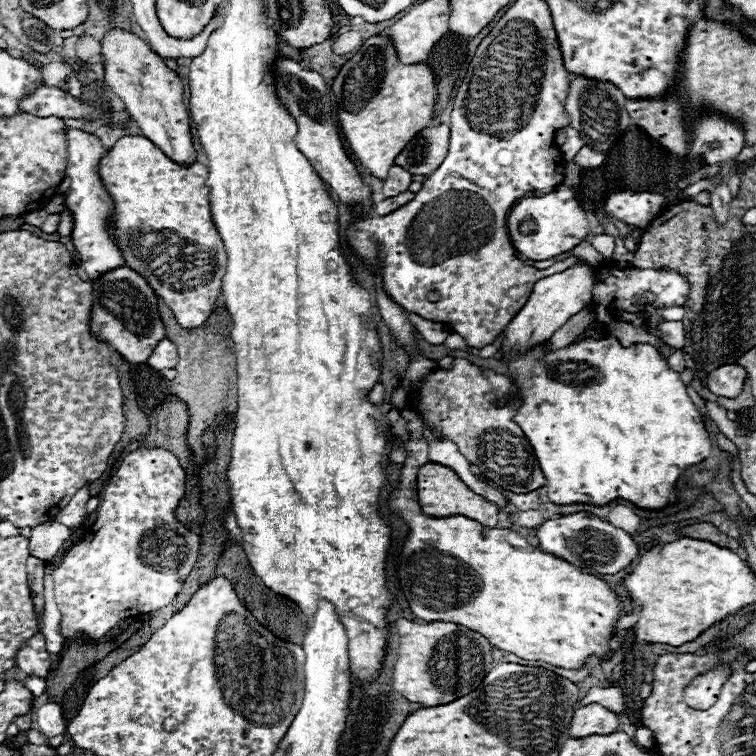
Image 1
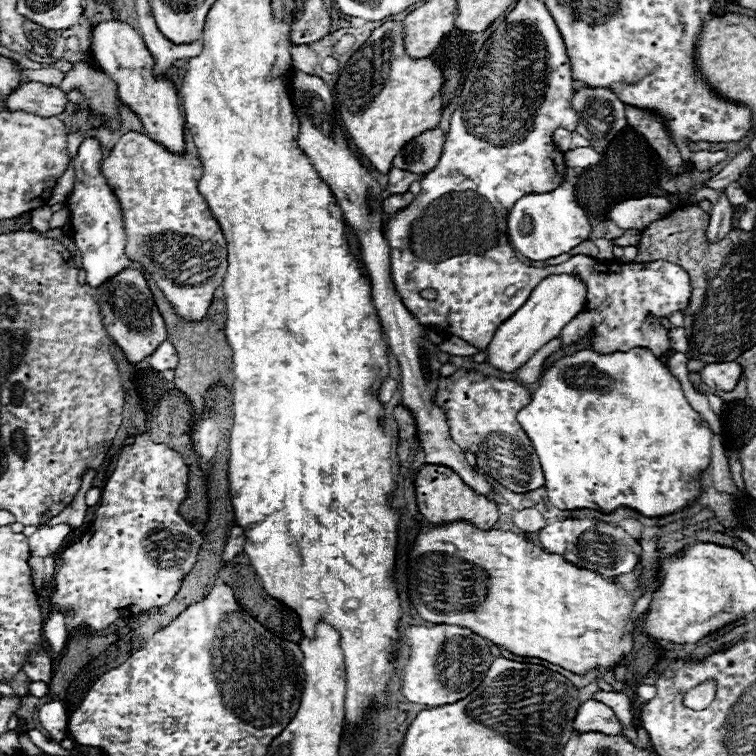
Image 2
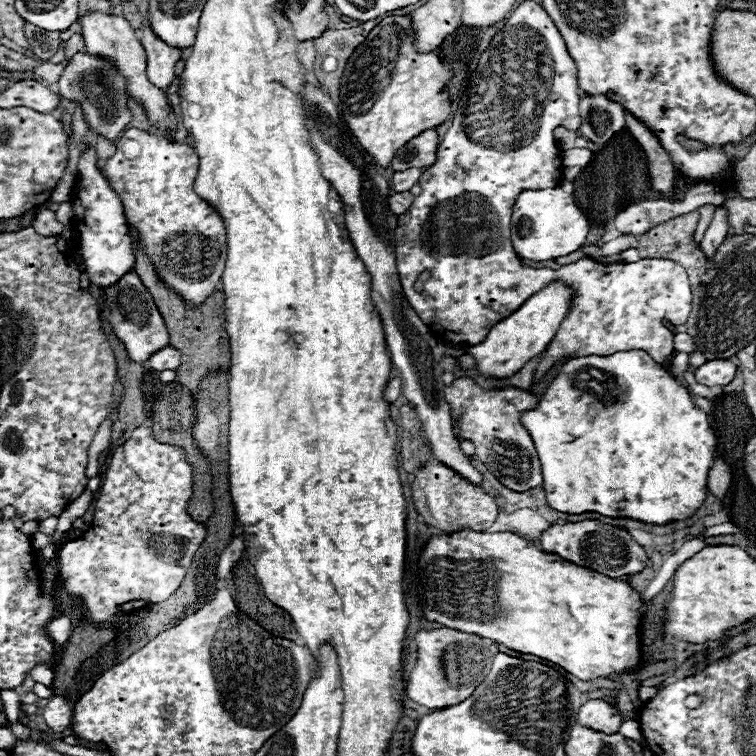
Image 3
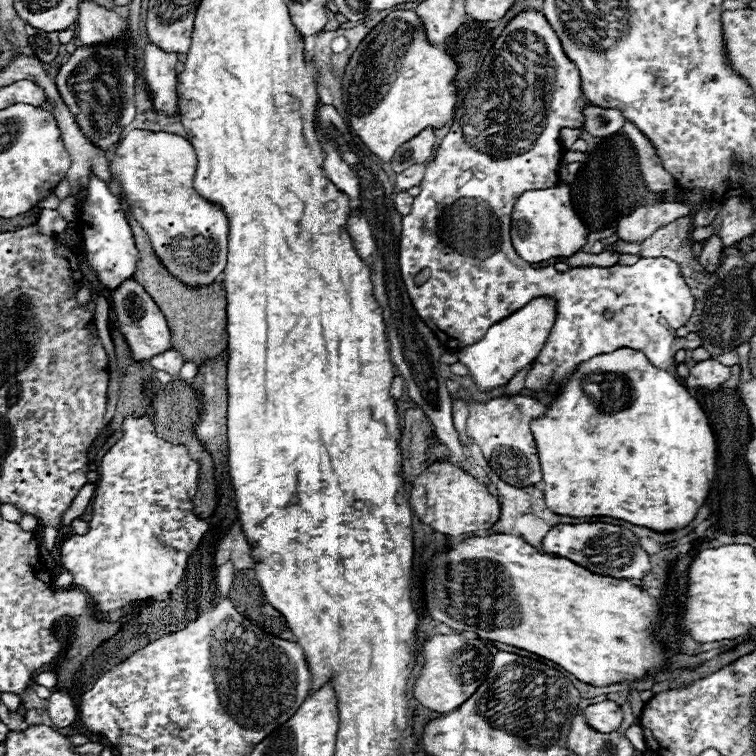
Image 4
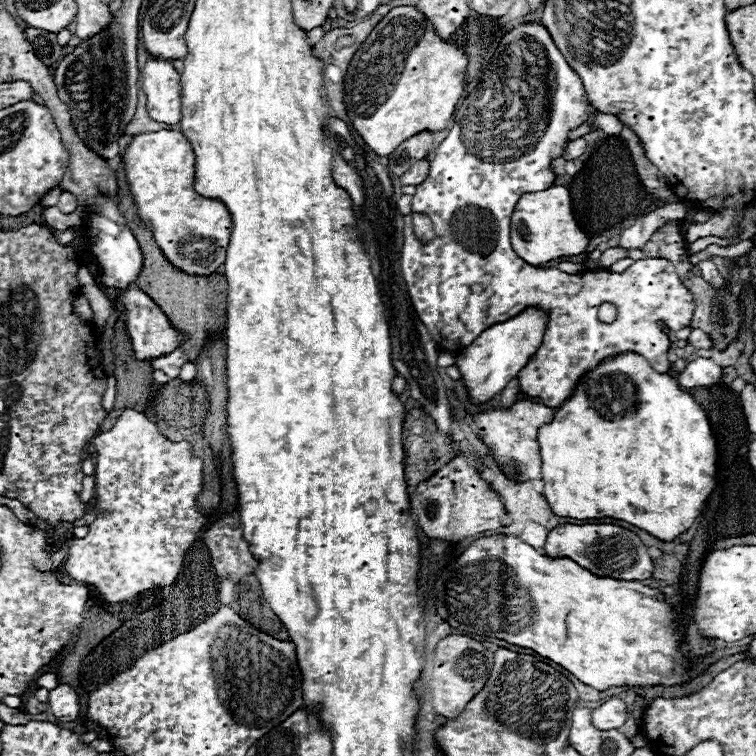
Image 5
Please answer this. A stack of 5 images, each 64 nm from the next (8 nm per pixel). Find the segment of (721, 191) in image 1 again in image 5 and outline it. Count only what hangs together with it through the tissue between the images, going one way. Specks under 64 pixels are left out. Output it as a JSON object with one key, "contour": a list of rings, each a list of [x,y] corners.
{"contour":[[[712,256],[706,258],[706,260],[702,260],[702,262],[698,264],[698,268],[700,268],[700,276],[702,276],[706,282],[710,282],[712,286],[720,286],[720,284],[722,284],[722,274],[718,272]]]}

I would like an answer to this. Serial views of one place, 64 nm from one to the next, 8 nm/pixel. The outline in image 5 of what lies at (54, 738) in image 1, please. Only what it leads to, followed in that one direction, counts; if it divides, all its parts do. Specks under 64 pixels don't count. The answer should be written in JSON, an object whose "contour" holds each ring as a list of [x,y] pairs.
{"contour":[[[60,684],[58,688],[50,690],[48,706],[50,706],[50,712],[54,714],[54,718],[58,722],[72,722],[80,714],[78,696],[68,684]]]}

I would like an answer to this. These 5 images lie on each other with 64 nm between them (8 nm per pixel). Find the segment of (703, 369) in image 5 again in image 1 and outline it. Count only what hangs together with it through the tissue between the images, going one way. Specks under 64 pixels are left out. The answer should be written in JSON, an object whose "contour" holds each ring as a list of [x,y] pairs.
{"contour":[[[726,364],[720,366],[718,370],[710,372],[706,376],[706,384],[710,388],[710,392],[714,392],[716,396],[724,396],[724,398],[736,398],[740,396],[744,382],[746,382],[746,368],[740,364]]]}

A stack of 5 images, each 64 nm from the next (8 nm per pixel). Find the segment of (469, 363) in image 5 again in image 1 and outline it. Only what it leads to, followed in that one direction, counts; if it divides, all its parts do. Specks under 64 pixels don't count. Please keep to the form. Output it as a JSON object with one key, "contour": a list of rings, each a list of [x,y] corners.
{"contour":[[[580,260],[578,264],[570,266],[564,272],[538,280],[524,308],[506,326],[506,336],[502,340],[502,352],[508,352],[510,348],[526,350],[538,342],[548,340],[570,316],[574,316],[586,304],[592,302],[592,286],[594,286],[594,272],[586,260]]]}

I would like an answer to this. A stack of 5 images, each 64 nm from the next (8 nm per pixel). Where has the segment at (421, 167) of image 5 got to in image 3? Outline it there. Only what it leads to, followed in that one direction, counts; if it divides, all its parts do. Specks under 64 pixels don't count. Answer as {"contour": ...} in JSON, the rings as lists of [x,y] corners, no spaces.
{"contour":[[[410,168],[410,170],[404,170],[404,172],[394,172],[392,174],[392,180],[390,180],[390,188],[394,192],[408,192],[422,176],[422,170],[420,168]]]}

